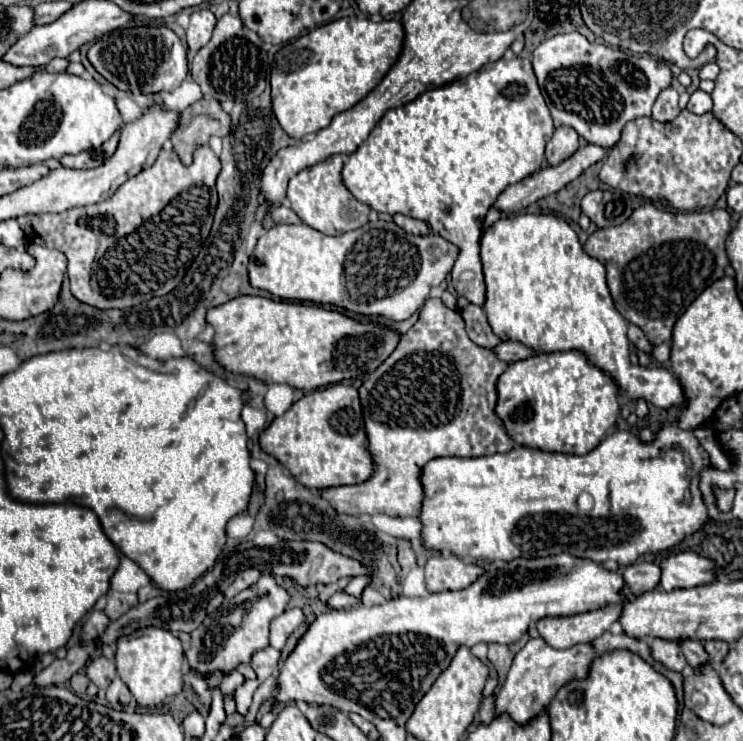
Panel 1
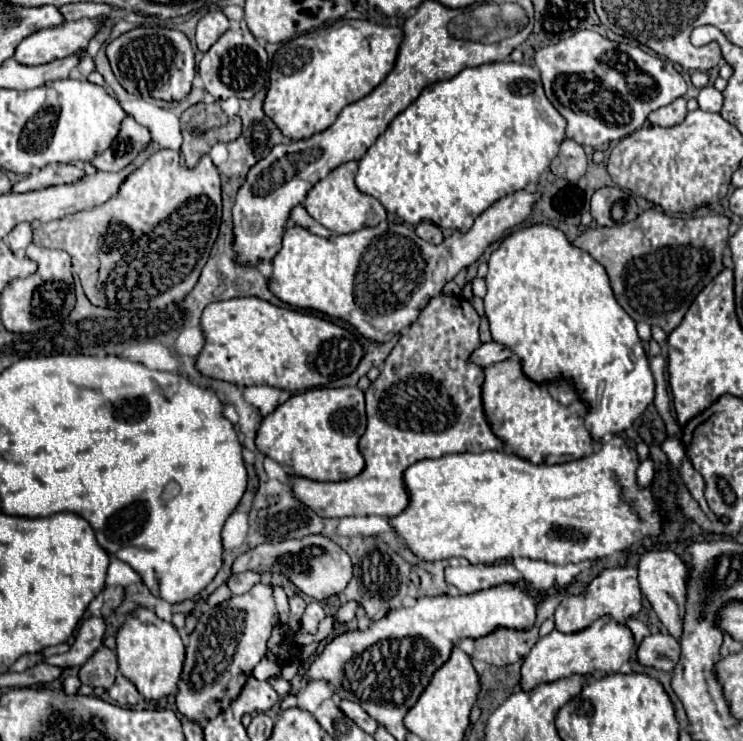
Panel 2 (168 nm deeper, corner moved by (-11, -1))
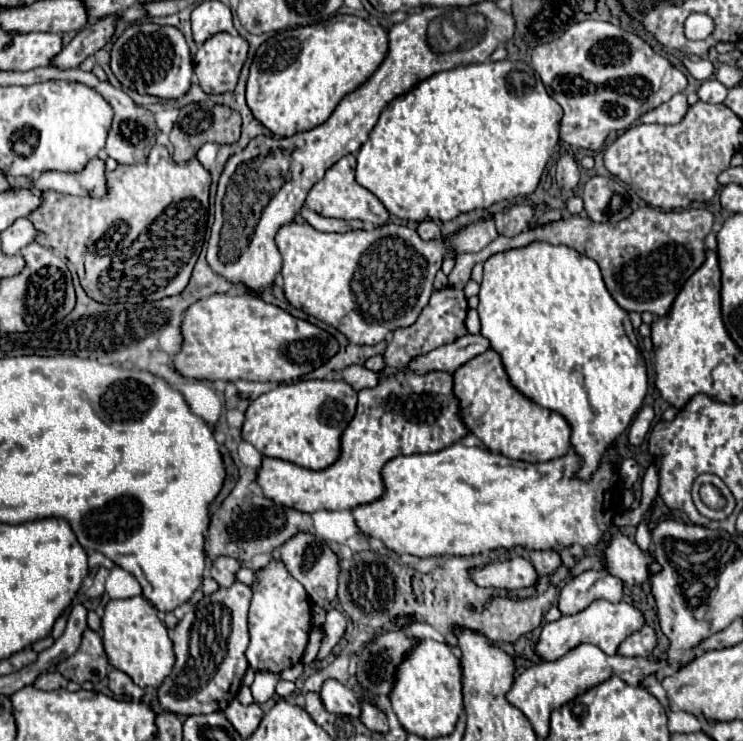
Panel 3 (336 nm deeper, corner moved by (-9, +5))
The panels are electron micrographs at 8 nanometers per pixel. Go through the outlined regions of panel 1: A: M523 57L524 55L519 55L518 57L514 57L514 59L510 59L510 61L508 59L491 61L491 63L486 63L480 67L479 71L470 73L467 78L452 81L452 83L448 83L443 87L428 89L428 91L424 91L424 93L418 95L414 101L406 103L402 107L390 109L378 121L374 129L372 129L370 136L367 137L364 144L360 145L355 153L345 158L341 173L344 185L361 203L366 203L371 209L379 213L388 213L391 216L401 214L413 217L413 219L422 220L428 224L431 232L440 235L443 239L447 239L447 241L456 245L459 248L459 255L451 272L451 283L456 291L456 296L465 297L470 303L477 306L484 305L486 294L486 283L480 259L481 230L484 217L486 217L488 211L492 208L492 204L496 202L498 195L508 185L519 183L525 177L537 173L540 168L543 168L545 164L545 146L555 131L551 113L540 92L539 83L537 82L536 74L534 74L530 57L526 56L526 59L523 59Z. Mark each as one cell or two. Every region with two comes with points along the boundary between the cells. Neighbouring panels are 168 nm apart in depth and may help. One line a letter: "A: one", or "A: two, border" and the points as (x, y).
A: one

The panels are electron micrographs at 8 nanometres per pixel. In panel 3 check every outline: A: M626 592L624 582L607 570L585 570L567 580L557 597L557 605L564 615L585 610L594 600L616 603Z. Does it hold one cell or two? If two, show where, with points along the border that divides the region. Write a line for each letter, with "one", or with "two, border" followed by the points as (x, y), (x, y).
A: one

